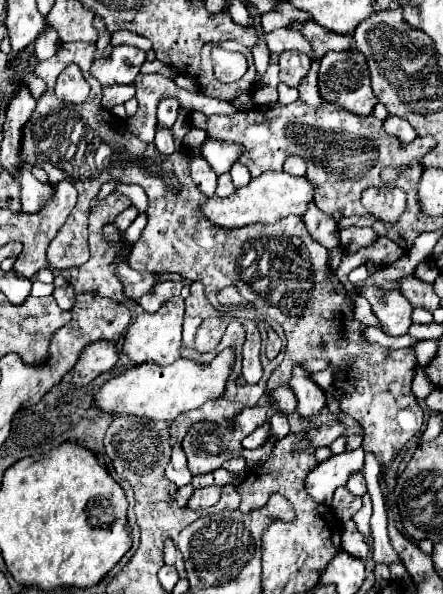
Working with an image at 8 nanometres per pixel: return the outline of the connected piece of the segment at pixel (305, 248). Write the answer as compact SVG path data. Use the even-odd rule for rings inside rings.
M60 44L58 52L52 58L38 64L36 76L46 82L46 92L38 98L36 110L32 112L30 120L26 122L26 128L22 130L22 144L20 144L22 160L46 170L52 184L58 180L68 180L78 190L78 202L76 202L74 210L70 212L70 216L66 218L66 224L58 230L58 234L54 236L54 240L48 246L48 264L52 268L66 270L66 268L82 266L88 260L90 254L88 254L88 242L86 242L88 240L86 228L88 228L90 200L98 194L98 190L104 182L118 180L124 184L140 184L148 196L148 224L146 224L140 240L136 244L132 244L130 258L128 258L130 266L134 270L140 270L140 272L158 272L158 268L162 268L162 272L178 272L188 280L202 282L208 300L214 298L214 296L210 296L210 292L214 288L210 276L224 276L226 280L228 278L236 280L234 284L240 290L240 294L246 300L250 300L262 314L274 318L274 322L278 322L282 326L286 340L288 340L282 364L272 372L272 376L266 382L268 390L286 386L290 382L290 372L294 370L294 364L302 364L302 368L306 368L306 372L324 370L328 366L338 368L338 372L334 372L334 386L336 386L336 390L340 390L340 400L338 400L340 410L344 414L356 418L362 424L362 428L364 428L362 448L366 452L372 452L378 458L382 472L384 472L384 468L392 462L396 452L414 434L418 434L422 430L424 412L418 406L414 394L410 392L410 382L414 376L414 352L410 348L402 348L396 352L392 350L392 354L390 354L388 350L380 348L378 344L366 340L366 336L364 336L366 324L362 324L360 320L354 318L354 306L348 300L342 282L336 278L336 274L330 272L330 268L326 264L328 262L326 248L322 248L308 234L300 216L286 216L276 224L256 224L256 226L246 226L246 228L236 228L236 230L216 228L208 220L204 220L198 212L198 206L206 202L206 196L192 182L190 170L188 170L188 160L184 156L180 156L178 152L174 152L172 156L164 156L158 152L158 160L156 160L154 144L140 142L136 136L132 136L128 132L124 120L118 120L106 108L102 108L102 104L100 104L102 84L98 84L98 80L94 80L94 76L90 74L90 64L94 62L94 52L96 52L96 44ZM70 62L76 62L86 72L86 80L92 86L88 100L84 104L78 104L78 106L66 104L54 96L54 82L56 82L58 74ZM234 268L236 268L236 278L228 276L230 270L234 270Z

